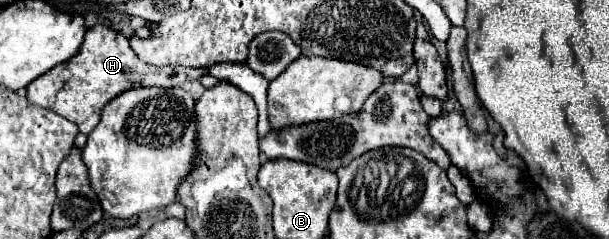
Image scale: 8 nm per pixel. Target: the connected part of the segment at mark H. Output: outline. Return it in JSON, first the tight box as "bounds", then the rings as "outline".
{"bounds":[27,26,207,134],"outline":[[[93,26],[87,30],[83,46],[79,48],[79,54],[71,58],[71,62],[63,62],[63,66],[55,66],[55,70],[49,70],[43,74],[43,78],[37,78],[27,86],[27,100],[35,106],[49,108],[57,112],[59,116],[65,116],[67,120],[75,122],[83,134],[89,134],[97,124],[101,116],[101,108],[113,100],[117,94],[139,86],[179,86],[187,78],[197,80],[199,76],[207,74],[203,68],[183,68],[183,66],[151,66],[137,58],[137,54],[129,46],[129,38],[119,34],[117,30],[109,26]]]}

